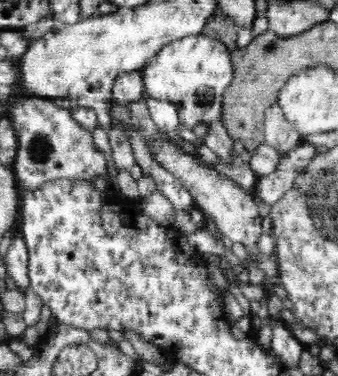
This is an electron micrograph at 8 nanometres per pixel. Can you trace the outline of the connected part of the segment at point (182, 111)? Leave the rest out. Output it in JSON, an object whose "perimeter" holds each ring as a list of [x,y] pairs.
{"perimeter":[[[196,35],[168,43],[153,56],[141,74],[146,98],[164,99],[177,106],[181,126],[192,129],[201,122],[220,121],[222,92],[233,80],[227,46],[208,35]]]}

